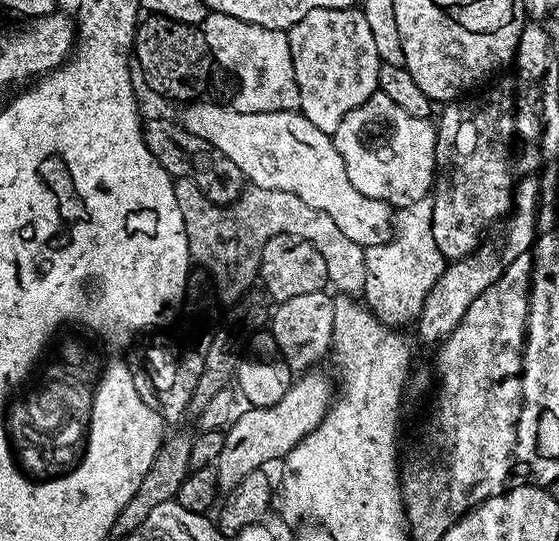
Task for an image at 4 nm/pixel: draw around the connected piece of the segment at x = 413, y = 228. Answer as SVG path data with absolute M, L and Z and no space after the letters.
M430 194L423 196L410 207L397 209L393 215L392 239L365 248L364 261L366 262L366 282L362 298L374 316L384 325L394 329L404 328L406 324L415 323L425 304L426 295L448 265L448 261L438 250L438 244L434 242L432 196Z

